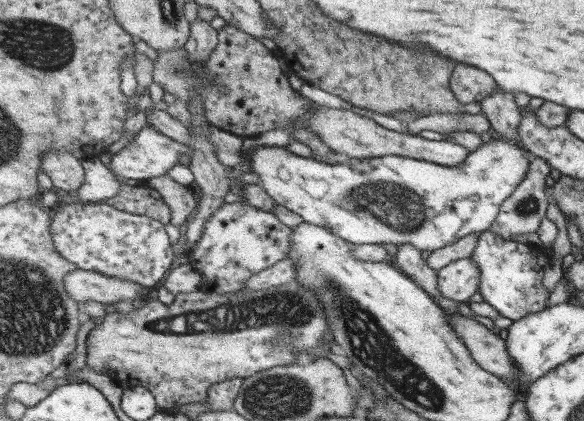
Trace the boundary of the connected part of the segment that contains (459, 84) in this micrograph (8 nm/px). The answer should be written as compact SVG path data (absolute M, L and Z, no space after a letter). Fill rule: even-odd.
M459 64L452 74L450 83L452 92L462 104L483 103L493 91L497 91L497 82L485 70Z

